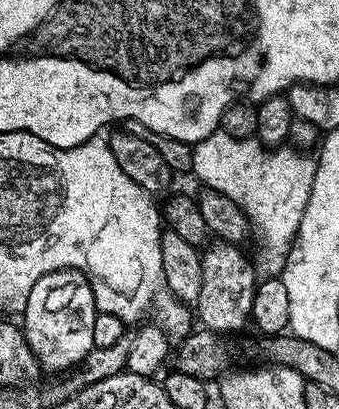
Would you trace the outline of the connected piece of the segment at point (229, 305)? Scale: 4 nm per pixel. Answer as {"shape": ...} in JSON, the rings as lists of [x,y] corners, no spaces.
{"shape":[[[212,241],[203,248],[202,293],[194,305],[194,315],[201,328],[217,333],[240,331],[250,323],[252,302],[258,282],[258,272],[253,260],[240,252],[241,248],[234,243]]]}

